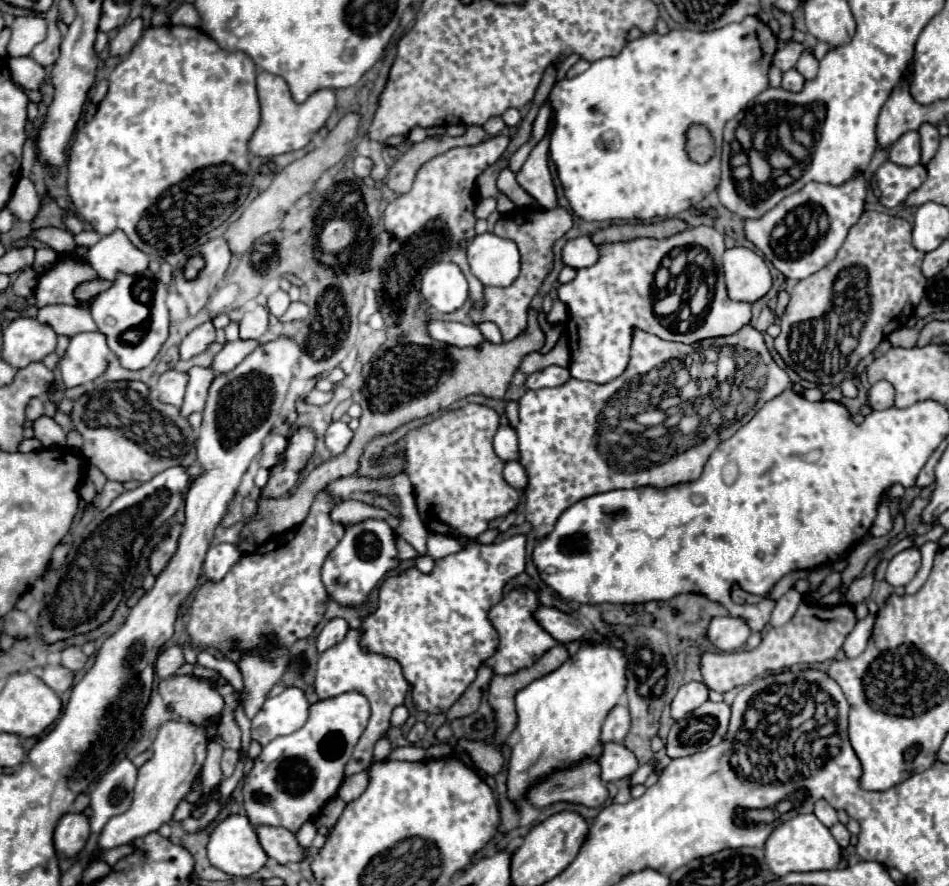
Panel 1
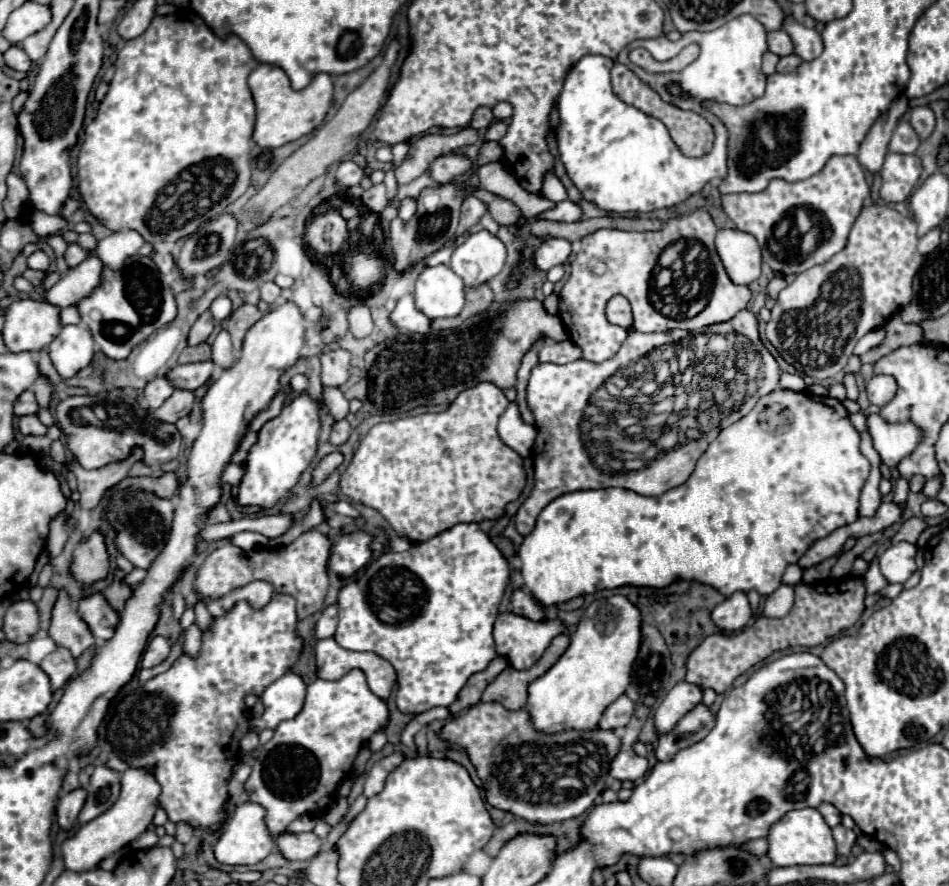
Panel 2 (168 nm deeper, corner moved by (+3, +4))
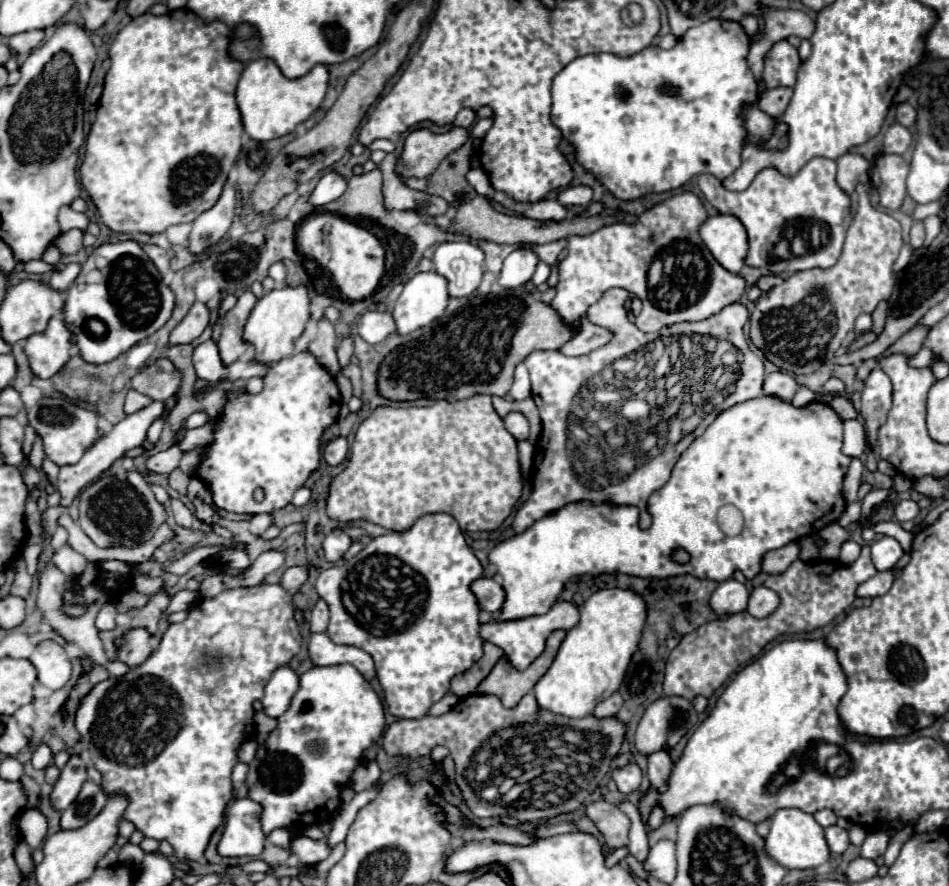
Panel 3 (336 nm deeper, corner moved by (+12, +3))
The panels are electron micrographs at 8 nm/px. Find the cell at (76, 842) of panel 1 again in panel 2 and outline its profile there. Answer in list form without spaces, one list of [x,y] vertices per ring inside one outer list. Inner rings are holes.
[[[83,787],[63,795],[59,799],[59,805],[57,805],[57,823],[59,827],[63,829],[71,829],[77,821],[77,815],[85,803],[85,797],[87,797],[87,791]]]

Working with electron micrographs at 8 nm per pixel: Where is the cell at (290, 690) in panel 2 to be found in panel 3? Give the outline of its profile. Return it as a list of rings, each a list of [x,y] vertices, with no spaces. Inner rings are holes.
[[[288,666],[278,668],[264,688],[264,698],[262,698],[264,714],[270,718],[280,718],[288,710],[288,704],[292,702],[296,690],[298,690],[296,672],[290,670]]]

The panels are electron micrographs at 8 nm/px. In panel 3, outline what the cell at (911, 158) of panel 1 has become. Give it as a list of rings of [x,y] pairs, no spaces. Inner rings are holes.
[[[894,122],[884,136],[884,154],[904,154],[912,144],[912,134],[902,124]]]

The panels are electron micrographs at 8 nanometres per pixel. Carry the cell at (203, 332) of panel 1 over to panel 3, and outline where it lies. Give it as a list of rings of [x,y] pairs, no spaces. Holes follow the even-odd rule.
[[[196,302],[190,308],[188,316],[172,330],[170,344],[188,344],[188,342],[192,342],[194,338],[198,338],[204,332],[208,322],[210,322],[208,308],[204,304],[200,304],[200,302]]]

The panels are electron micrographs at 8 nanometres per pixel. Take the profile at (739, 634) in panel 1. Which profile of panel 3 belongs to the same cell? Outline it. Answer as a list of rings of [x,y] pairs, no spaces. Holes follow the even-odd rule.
[[[738,580],[720,582],[710,598],[710,606],[718,616],[732,616],[744,612],[748,604],[748,590]]]

